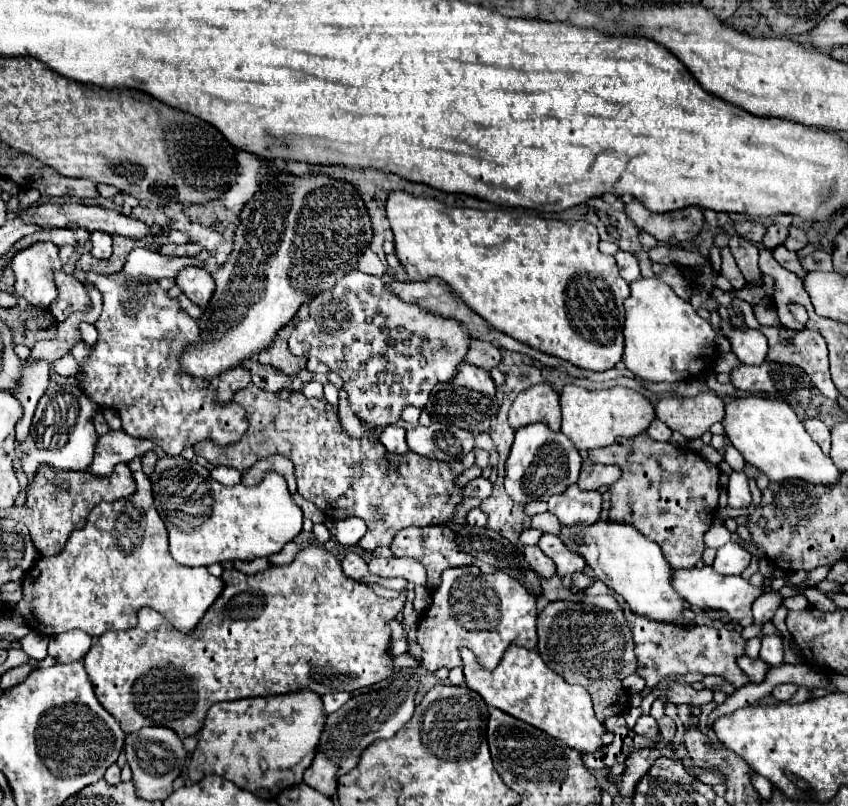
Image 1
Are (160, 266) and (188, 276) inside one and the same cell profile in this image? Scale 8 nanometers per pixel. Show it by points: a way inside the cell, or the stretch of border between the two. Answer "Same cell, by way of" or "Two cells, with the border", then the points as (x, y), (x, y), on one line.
Two cells, with the border (175, 278), (177, 276), (177, 271), (179, 269), (183, 269), (183, 267), (205, 267)

